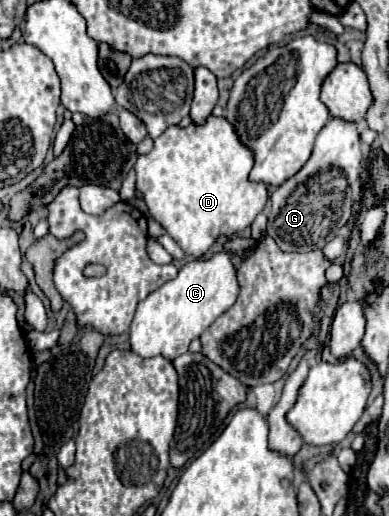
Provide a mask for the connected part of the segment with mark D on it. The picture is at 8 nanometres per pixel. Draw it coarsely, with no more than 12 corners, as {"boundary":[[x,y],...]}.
{"boundary":[[228,120],[138,156],[148,216],[194,258],[268,200]]}

